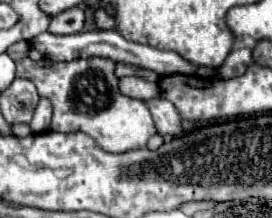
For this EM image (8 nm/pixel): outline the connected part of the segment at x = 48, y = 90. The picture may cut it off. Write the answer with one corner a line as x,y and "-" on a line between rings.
29,56
17,60
17,78
27,78
37,86
39,96
45,96
53,104
53,122
51,128
57,132
85,132
97,146
105,152
127,152
135,148
145,148
147,140
155,134
153,118
143,100
123,96
119,92
119,78
115,76
115,62
109,58
75,58
73,62
49,62
43,66
43,60
35,62

